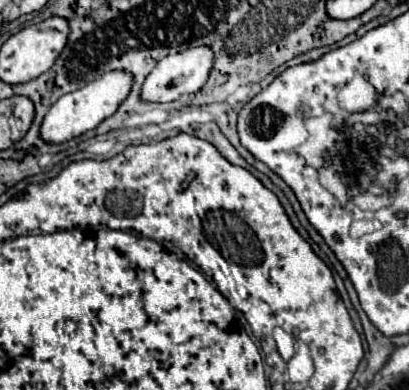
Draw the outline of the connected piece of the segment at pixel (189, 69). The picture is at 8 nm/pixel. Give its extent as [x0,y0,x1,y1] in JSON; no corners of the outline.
[140,47,212,103]

